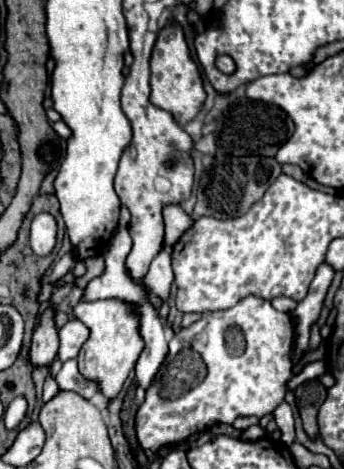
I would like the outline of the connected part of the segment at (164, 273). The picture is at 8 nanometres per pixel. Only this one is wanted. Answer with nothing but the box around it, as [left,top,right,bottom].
[145,245,174,326]

